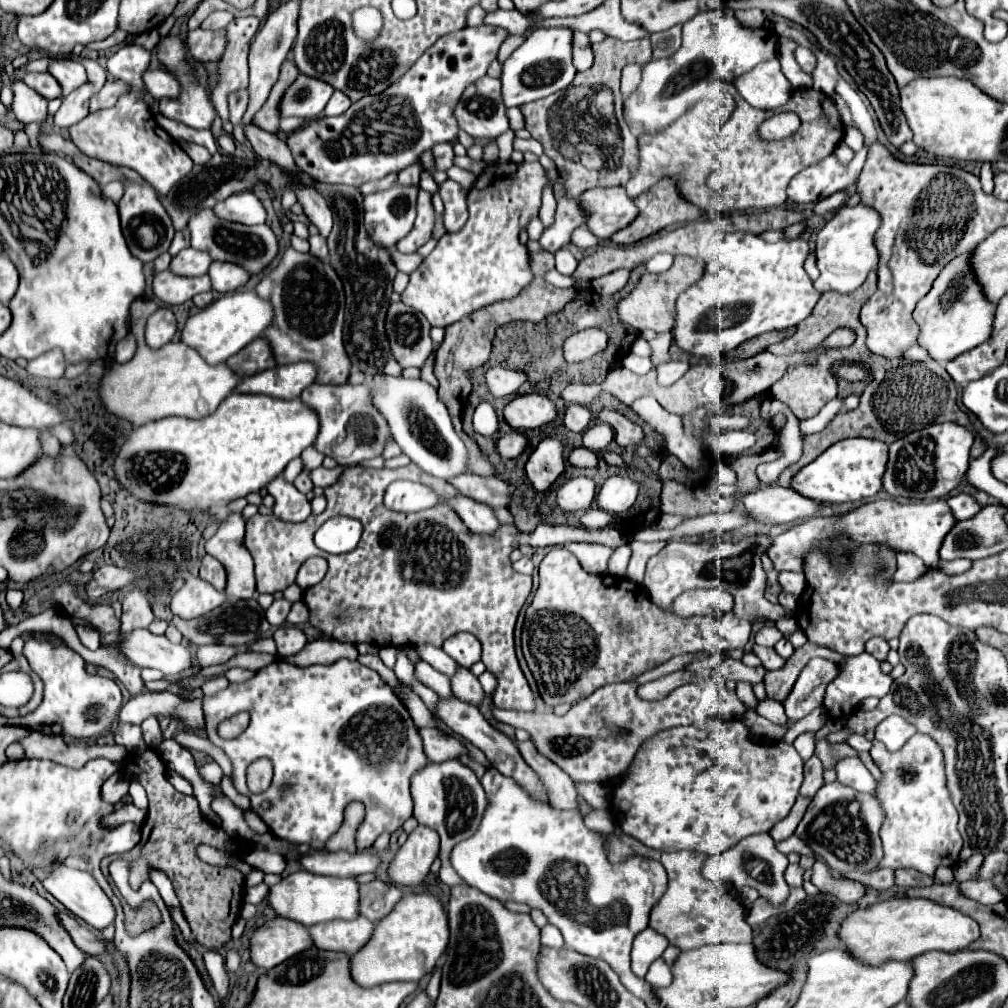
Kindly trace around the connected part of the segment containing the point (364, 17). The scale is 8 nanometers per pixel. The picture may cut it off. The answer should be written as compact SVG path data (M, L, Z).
M359 8L353 12L353 26L355 32L365 38L365 40L373 40L377 30L381 28L381 14L375 8Z

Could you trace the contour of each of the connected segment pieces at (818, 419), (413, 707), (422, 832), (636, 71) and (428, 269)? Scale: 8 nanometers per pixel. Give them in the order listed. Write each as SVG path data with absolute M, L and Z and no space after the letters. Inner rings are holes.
M833 398L829 404L825 404L825 408L823 408L817 416L813 416L813 418L807 420L807 426L799 426L801 434L807 436L807 434L817 434L817 432L821 432L821 430L835 418L835 414L841 410L841 406L843 406L841 400L839 400L839 398Z
M401 684L401 690L407 694L407 704L405 704L405 706L407 706L407 710L409 710L415 726L417 726L417 728L423 728L423 726L427 726L427 728L437 728L437 722L433 720L433 714L427 712L427 706L423 706L421 698L415 696L415 694L411 692L411 688L407 688L405 684Z
M417 826L407 842L395 854L389 866L389 876L393 882L403 886L419 886L429 874L429 868L439 852L439 834L429 826Z
M629 64L623 68L623 76L621 76L623 100L627 100L631 96L631 90L635 90L635 86L639 86L641 70L643 70L643 64Z
M507 162L507 164L489 166L477 178L475 186L469 192L469 198L467 198L469 220L459 232L441 236L441 240L437 242L437 248L411 274L409 286L401 294L401 300L407 306L425 314L433 326L449 326L487 304L515 298L533 280L527 248L519 242L519 230L525 228L529 218L539 212L541 192L543 192L545 182L547 182L545 170L541 168L539 162L533 162L533 164Z

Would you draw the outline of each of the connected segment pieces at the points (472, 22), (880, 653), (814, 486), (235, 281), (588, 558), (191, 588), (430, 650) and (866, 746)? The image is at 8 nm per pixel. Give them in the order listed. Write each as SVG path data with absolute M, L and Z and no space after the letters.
M475 6L469 14L467 14L467 26L481 26L485 20L487 12L481 6Z
M871 638L867 644L865 644L865 652L869 652L871 656L875 656L879 662L883 662L885 658L887 658L887 654L889 654L889 644L887 644L887 640L883 640L883 638Z
M869 438L839 440L833 446L829 446L823 454L819 454L811 464L801 468L799 474L791 480L791 488L807 498L827 504L871 498L883 488L887 450L889 446L879 440L869 440Z
M213 262L209 272L207 272L213 280L213 290L221 292L221 294L227 294L227 292L233 292L241 286L247 284L249 280L249 274L247 270L243 270L243 266L239 264L233 264L233 262Z
M567 542L565 548L579 560L583 570L589 574L609 574L609 558L613 550L601 544L587 544L587 542Z
M189 576L185 586L173 596L171 612L183 620L191 620L219 608L225 600L227 596L215 590L209 582L197 576Z
M431 644L415 646L415 652L417 652L419 660L429 662L435 670L439 670L439 672L443 672L443 674L447 674L447 676L455 674L455 670L457 670L455 660L453 660L451 656L447 656L447 654L445 654L441 648L437 648L437 646L431 646Z
M851 734L851 736L847 738L847 744L849 744L851 748L855 748L857 752L861 752L861 750L871 750L871 742L869 742L865 736L861 736L861 734Z

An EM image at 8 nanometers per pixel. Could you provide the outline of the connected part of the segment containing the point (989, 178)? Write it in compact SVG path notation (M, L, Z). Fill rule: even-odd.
M987 162L981 164L981 174L979 174L979 178L981 178L983 190L985 190L987 194L991 194L991 192L993 192L993 172L991 172L991 166L989 166Z

